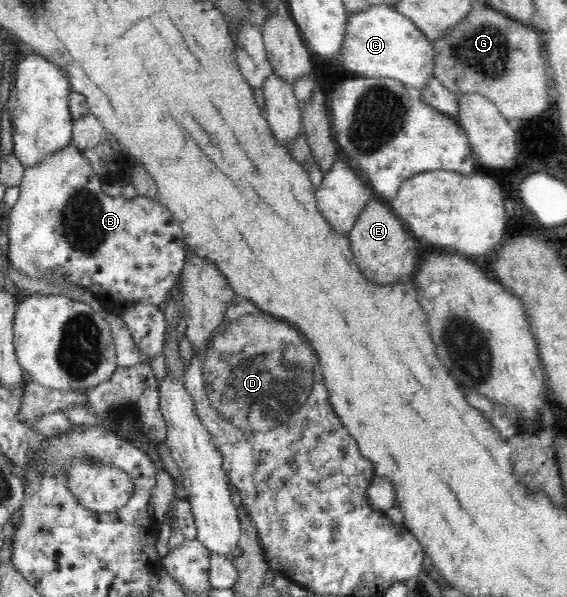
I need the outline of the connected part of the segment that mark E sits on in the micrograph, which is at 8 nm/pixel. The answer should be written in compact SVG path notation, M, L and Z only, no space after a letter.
M375 194L370 195L366 201L348 235L356 264L374 282L392 282L396 278L408 278L419 262L418 248L421 242L394 214L389 204Z

